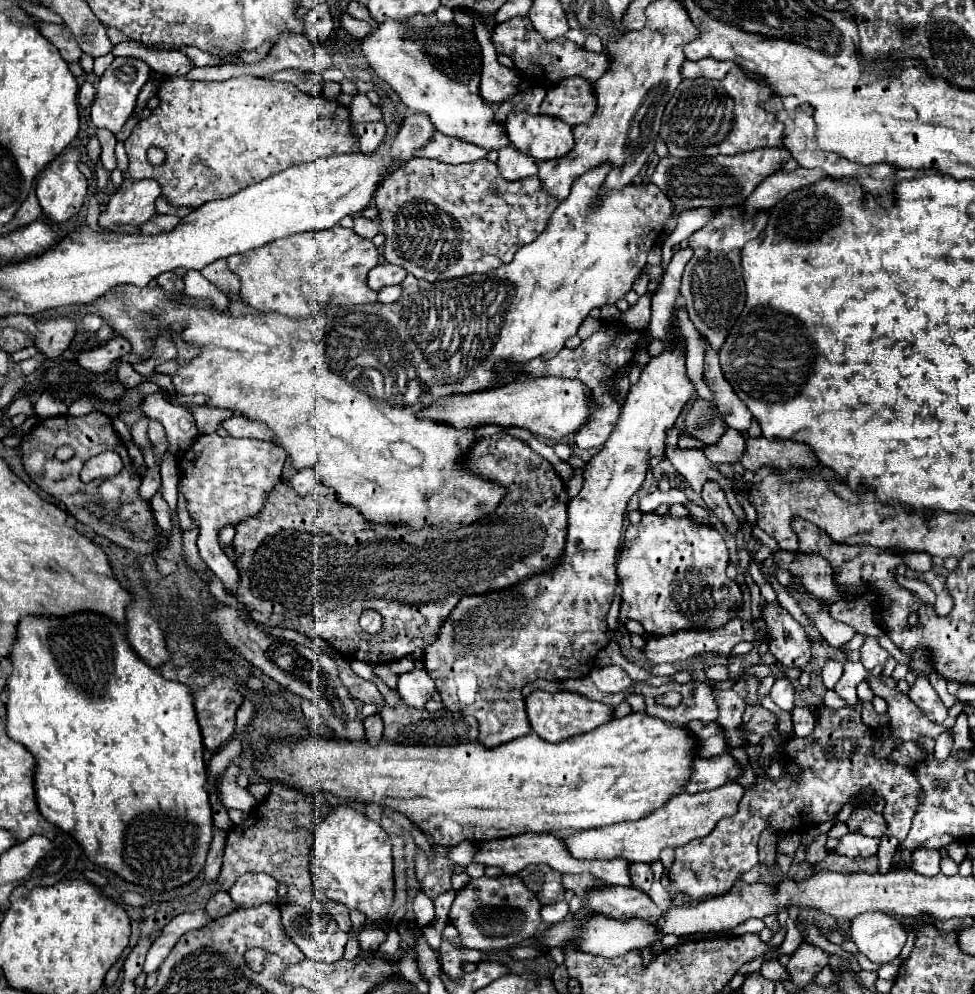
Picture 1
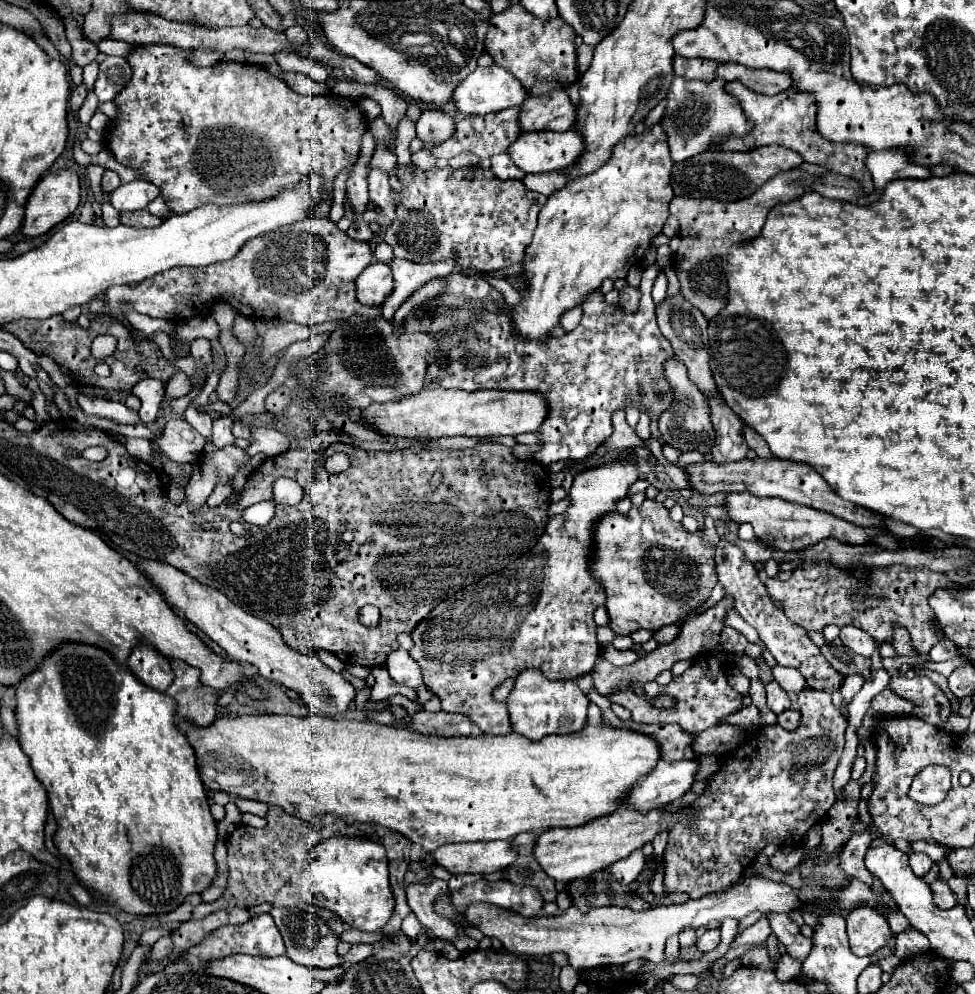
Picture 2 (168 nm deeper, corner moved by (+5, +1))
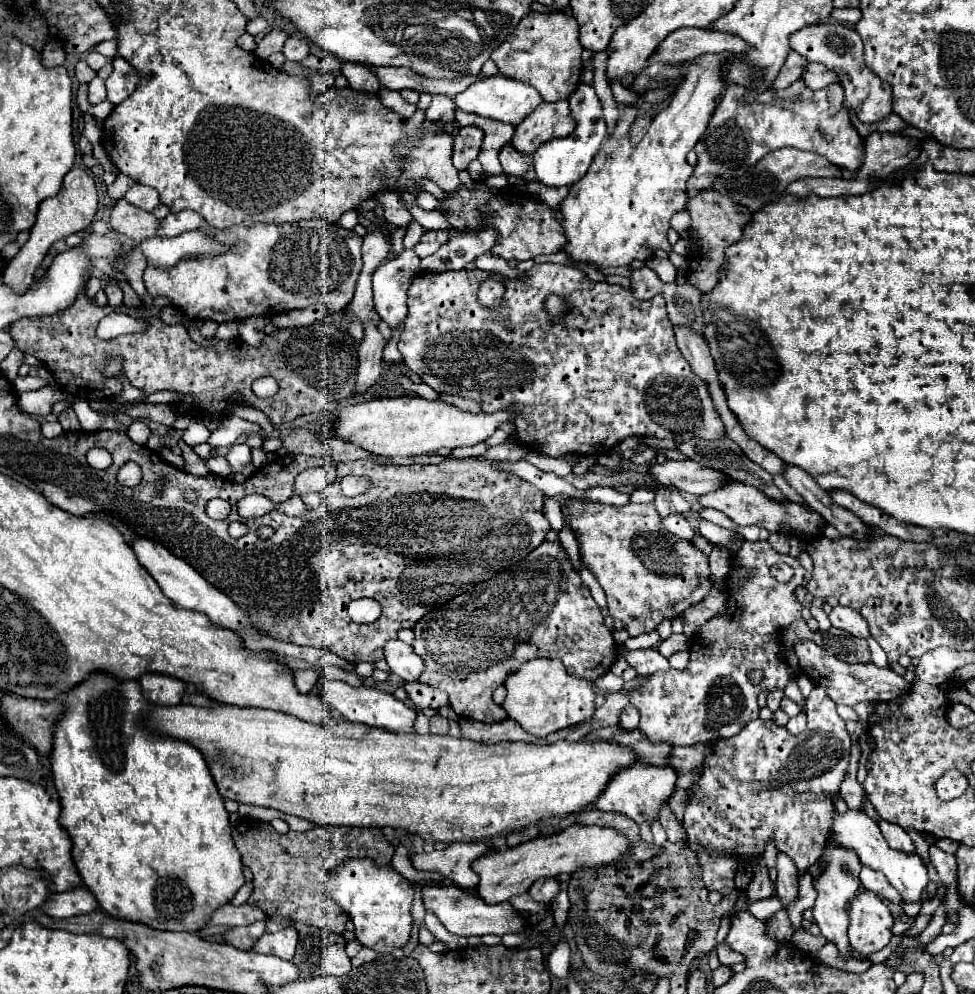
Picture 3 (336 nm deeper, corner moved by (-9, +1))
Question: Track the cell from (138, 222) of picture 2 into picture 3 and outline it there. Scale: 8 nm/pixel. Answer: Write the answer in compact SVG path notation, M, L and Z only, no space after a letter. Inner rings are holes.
M126 199L116 201L116 205L112 207L110 227L130 237L134 243L138 243L138 239L154 237L156 225L158 225L158 219L152 213L142 211L140 207L134 207L132 203L126 203Z

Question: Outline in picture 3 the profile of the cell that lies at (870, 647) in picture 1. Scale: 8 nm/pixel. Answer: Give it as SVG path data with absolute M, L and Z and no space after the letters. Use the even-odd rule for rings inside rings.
M838 605L838 607L832 609L832 613L828 617L832 621L832 627L838 627L842 631L848 631L854 637L864 637L864 639L870 637L870 631L866 627L866 621L862 619L862 615L858 615L858 611L854 611L850 607Z

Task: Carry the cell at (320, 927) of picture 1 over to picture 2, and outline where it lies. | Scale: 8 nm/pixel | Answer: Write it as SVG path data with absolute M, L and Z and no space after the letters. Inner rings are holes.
M274 907L270 911L270 915L286 943L286 955L292 961L302 963L306 967L314 967L314 969L330 969L330 967L336 967L342 963L342 959L336 953L340 937L336 933L332 933L332 929L326 925L326 921L320 915L306 913L298 907Z

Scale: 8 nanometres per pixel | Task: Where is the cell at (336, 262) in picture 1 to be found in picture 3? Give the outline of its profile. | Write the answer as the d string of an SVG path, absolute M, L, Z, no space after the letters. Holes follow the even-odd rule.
M180 211L180 213L170 213L158 223L158 237L174 237L180 235L182 231L210 231L218 243L226 243L230 251L226 255L202 255L202 259L182 259L178 267L172 267L170 271L158 271L156 267L146 267L144 271L144 283L146 289L152 297L156 295L166 295L174 301L174 305L182 307L186 315L190 315L194 321L204 321L212 319L216 321L216 311L224 313L222 321L240 321L242 317L252 317L252 315L274 315L274 313L284 313L290 309L306 309L314 303L328 303L330 313L342 311L350 301L352 293L356 289L356 277L362 271L362 237L358 237L354 231L348 231L340 225L332 225L322 219L314 221L300 221L296 223L286 223L282 227L278 225L266 225L266 223L256 223L252 227L246 225L234 225L230 229L218 231L212 229L198 213L194 211Z

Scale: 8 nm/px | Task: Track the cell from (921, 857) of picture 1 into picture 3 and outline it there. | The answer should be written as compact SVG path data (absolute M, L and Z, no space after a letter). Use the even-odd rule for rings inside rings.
M932 845L930 847L930 861L934 863L934 867L936 867L942 883L946 887L950 887L952 881L956 879L956 859L954 859L954 855L938 849L936 845Z

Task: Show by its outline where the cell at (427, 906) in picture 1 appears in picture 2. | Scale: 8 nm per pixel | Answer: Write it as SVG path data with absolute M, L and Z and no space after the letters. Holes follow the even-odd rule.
M410 913L410 915L402 921L402 931L416 943L416 935L422 931L422 925L420 925L420 921L416 919L414 913Z

